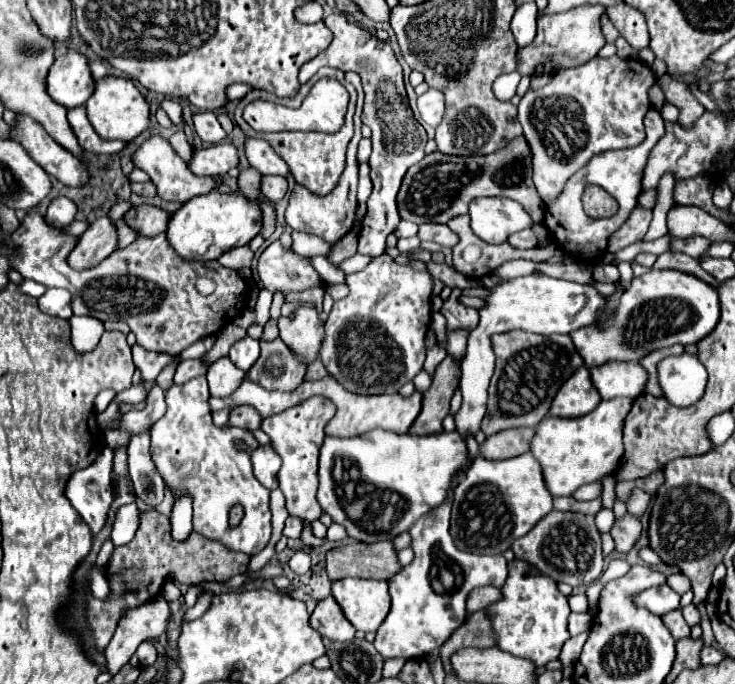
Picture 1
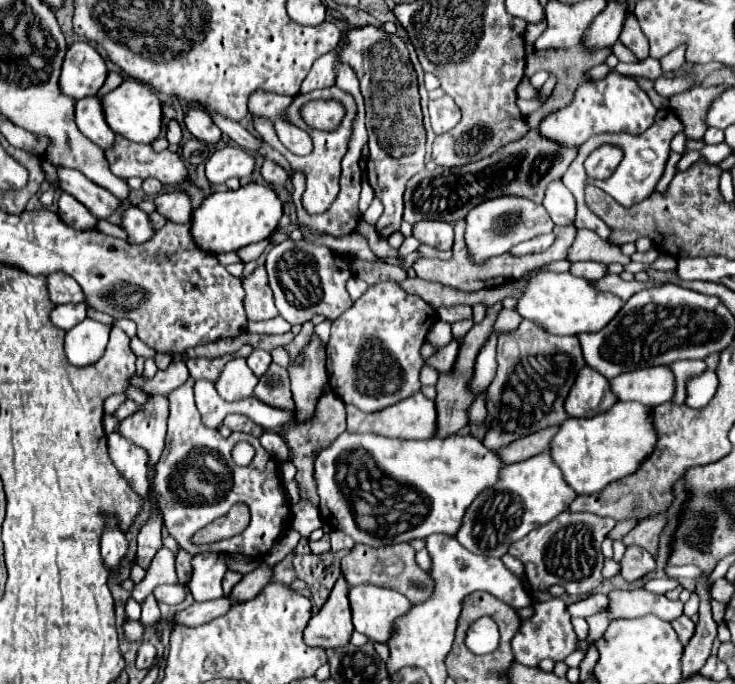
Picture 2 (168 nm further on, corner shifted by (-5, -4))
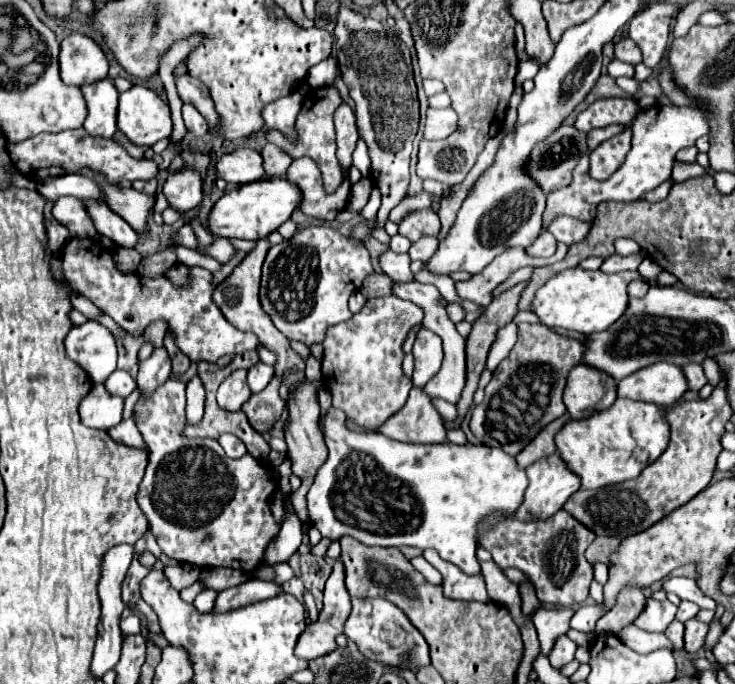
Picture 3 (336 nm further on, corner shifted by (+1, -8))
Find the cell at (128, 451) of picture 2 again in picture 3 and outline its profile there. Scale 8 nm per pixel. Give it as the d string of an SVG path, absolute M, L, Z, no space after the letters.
M132 418L122 420L118 426L110 428L108 434L116 442L122 442L122 444L126 444L130 448L144 448L144 440L142 440L142 436L140 436L140 432L138 432L138 428L136 428L136 424L134 424Z

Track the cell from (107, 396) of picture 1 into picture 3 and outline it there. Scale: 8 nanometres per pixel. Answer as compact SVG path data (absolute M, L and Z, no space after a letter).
M114 370L114 372L106 378L104 386L106 386L106 390L108 390L110 394L126 398L126 396L136 388L136 382L134 382L134 378L132 378L128 372L124 372L124 370Z

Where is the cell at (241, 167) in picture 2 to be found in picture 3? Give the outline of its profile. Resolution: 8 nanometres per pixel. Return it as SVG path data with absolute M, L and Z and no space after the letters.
M238 148L230 154L224 154L216 164L218 176L224 178L228 184L248 184L264 178L262 156L258 150L252 148Z

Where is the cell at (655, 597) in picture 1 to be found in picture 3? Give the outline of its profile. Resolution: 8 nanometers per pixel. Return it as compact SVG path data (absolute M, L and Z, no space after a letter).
M648 598L646 610L636 618L636 626L646 630L646 632L664 632L670 622L676 618L678 606L674 606L670 600L664 602L656 602L652 598Z

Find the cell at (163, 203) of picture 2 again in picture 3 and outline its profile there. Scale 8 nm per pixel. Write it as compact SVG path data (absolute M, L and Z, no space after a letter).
M180 168L164 182L164 194L178 212L188 212L202 200L202 176L192 168Z

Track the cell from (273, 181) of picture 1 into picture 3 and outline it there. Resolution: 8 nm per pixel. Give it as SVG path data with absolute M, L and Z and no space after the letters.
M266 144L262 148L262 158L264 158L264 170L266 170L268 178L286 176L288 166L292 164L292 158L288 154L284 154L280 148L276 148L274 144Z

